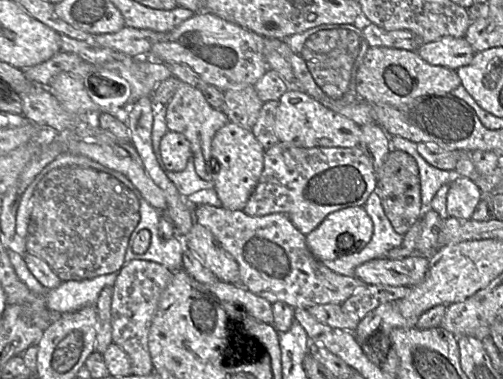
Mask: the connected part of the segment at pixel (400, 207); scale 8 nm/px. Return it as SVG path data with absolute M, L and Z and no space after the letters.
M391 150L377 173L377 188L375 192L381 199L386 217L393 229L404 235L410 227L421 219L424 209L421 202L419 169L415 159L401 150Z

